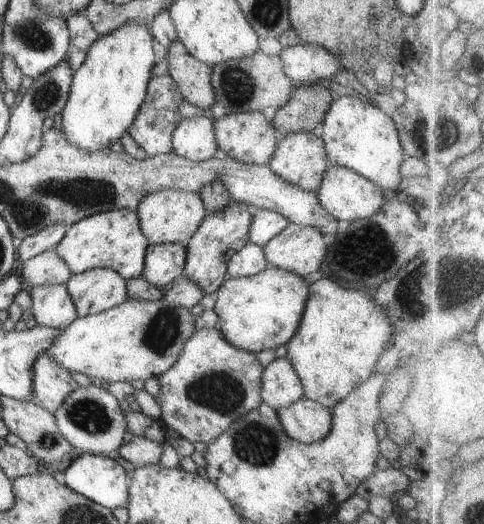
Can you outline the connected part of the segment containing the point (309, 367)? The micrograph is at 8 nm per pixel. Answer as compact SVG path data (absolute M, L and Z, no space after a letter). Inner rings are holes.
M322 278L309 287L299 329L286 343L286 357L297 371L305 398L332 409L371 377L379 353L393 339L393 327L374 299L363 291L351 291L337 281Z

